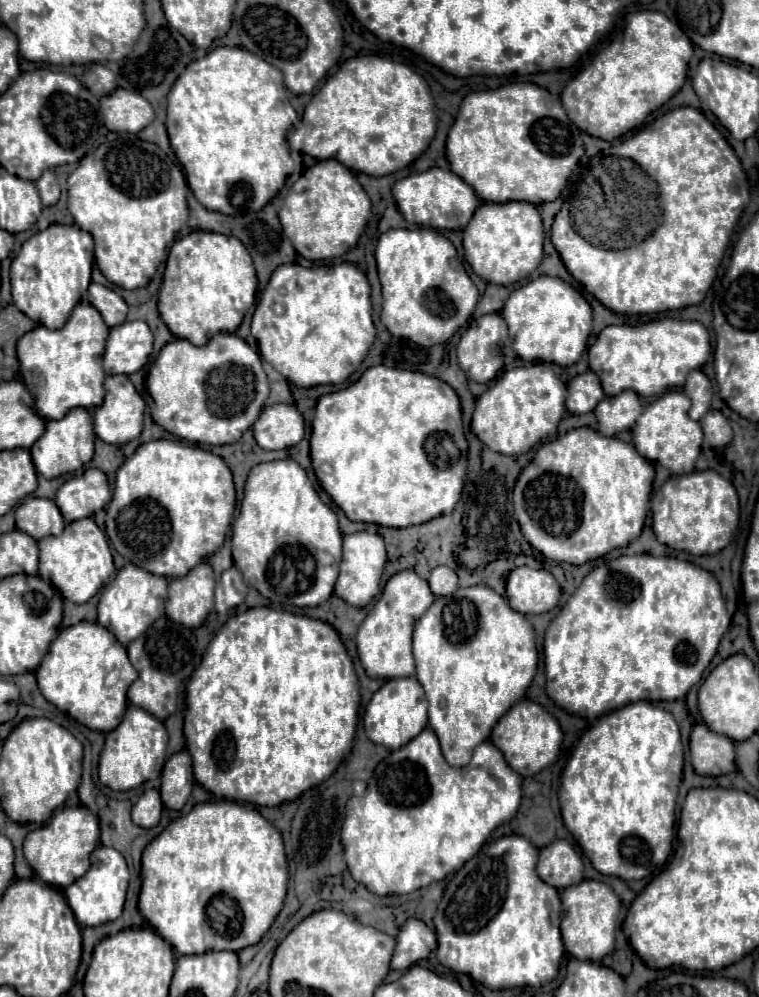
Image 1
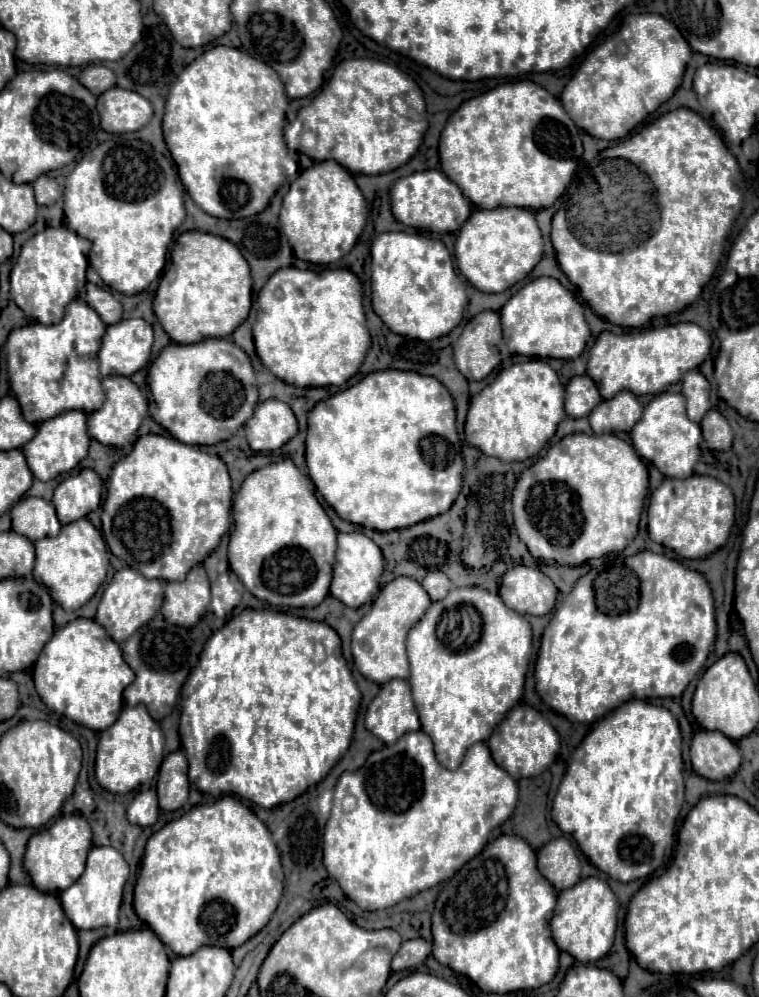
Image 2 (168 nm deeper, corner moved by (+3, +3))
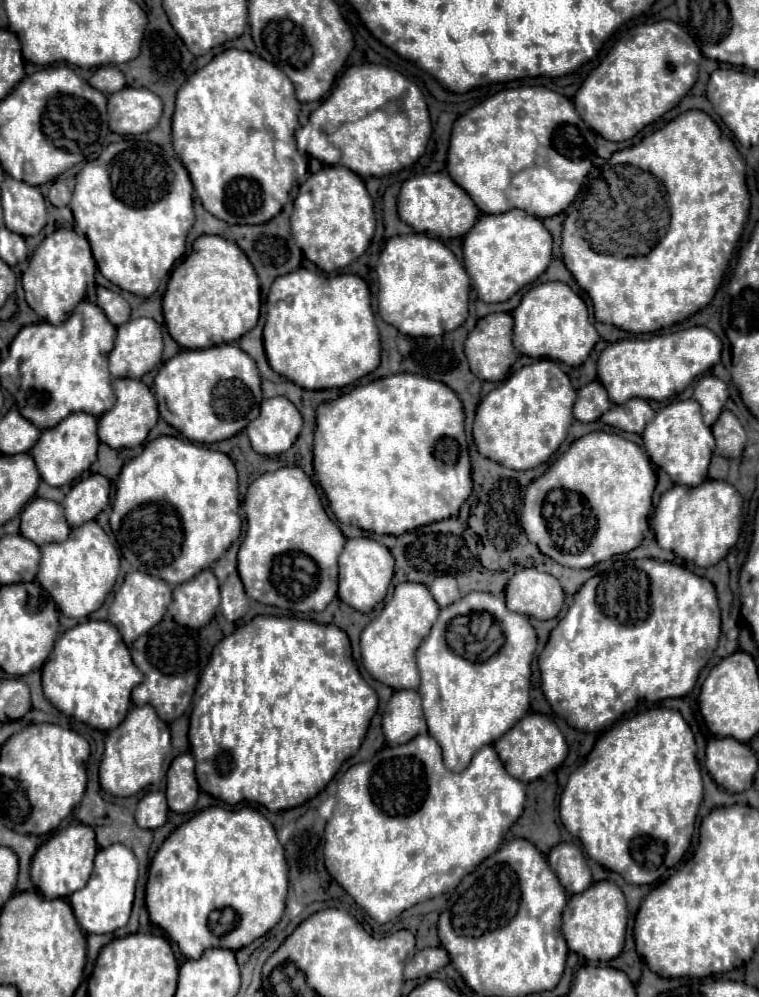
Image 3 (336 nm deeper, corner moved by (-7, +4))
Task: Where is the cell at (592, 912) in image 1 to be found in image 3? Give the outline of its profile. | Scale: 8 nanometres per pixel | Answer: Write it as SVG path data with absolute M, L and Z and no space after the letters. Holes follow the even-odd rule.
M613 881L593 883L583 893L571 895L563 911L563 937L569 949L589 961L609 961L615 959L625 943L627 927L627 901L623 891Z

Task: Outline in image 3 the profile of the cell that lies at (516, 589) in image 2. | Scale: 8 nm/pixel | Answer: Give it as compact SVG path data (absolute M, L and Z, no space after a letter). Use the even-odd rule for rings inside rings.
M521 569L507 583L505 597L509 611L545 621L561 611L565 593L553 575L537 569Z

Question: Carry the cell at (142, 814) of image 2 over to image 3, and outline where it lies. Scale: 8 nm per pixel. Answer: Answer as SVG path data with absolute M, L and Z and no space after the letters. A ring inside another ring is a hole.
M153 791L145 793L137 805L135 821L143 829L157 829L167 821L167 799L165 793Z

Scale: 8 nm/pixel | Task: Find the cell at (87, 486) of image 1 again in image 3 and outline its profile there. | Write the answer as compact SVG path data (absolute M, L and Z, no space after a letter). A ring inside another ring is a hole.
M93 473L75 483L63 499L65 519L69 525L77 527L95 519L109 505L109 487L109 481L99 473Z

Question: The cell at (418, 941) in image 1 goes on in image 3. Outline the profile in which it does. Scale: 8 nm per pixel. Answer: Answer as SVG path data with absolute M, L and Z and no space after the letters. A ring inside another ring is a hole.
M425 947L405 963L405 979L417 979L429 975L433 971L439 971L447 963L449 955L445 953L443 947Z

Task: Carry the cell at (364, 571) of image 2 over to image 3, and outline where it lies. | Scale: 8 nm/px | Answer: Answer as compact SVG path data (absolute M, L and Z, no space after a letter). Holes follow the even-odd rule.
M369 537L347 539L343 553L339 555L339 597L361 613L371 613L377 603L387 595L393 577L393 555L389 549Z

